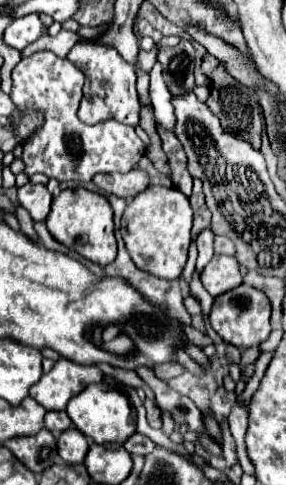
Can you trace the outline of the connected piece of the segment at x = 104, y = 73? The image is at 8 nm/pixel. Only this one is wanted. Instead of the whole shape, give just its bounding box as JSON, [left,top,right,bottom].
[66,44,140,126]

